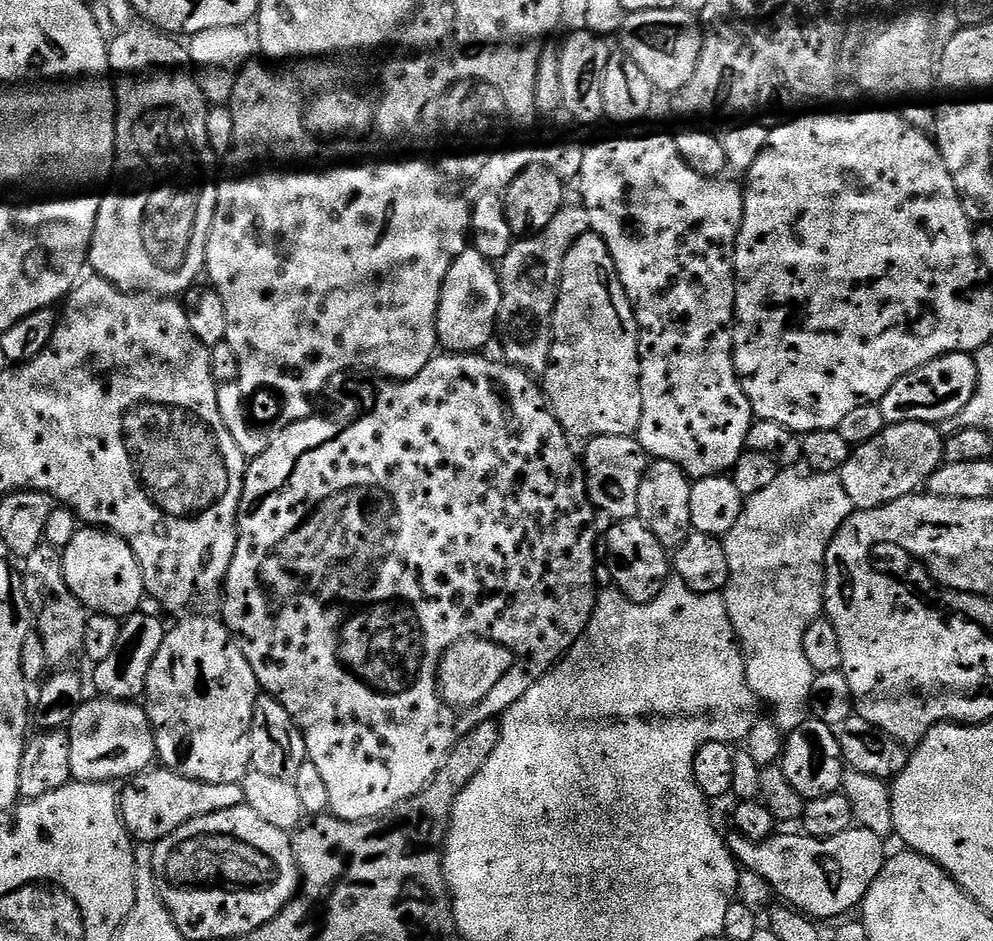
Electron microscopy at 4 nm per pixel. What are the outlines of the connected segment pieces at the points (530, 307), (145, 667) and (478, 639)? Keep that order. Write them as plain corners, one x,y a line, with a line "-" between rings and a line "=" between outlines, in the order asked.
566,202
558,210
558,214
554,214
554,219
550,221
550,226
546,226
546,230
542,230
536,236
529,236
527,238
520,238
512,245
512,249
508,252
508,257
499,265
498,271
500,274
500,289
504,292
502,294
502,306
500,307
500,319
498,321
498,340
502,342
502,348
504,350
505,361
509,364
513,364
518,368
523,369
526,372
531,373
533,376
542,376
548,369
549,356
552,353
552,315
556,309
556,295
560,293
560,279
562,278
562,266
566,262
566,254
570,250
570,246
574,246
574,242
578,242
578,238
582,238
588,231
588,215
584,209
583,203
=
141,610
121,623
118,646
114,646
114,654
110,654
106,662
95,665
96,673
92,676
92,684
100,691
97,693
101,697
129,702
139,701
143,697
150,666
162,646
166,631
166,624
156,616
147,616
146,612
=
468,632
468,636
459,636
458,642
442,654
438,674
432,679
432,692
436,692
440,708
444,708
444,712
452,712
452,716
460,720
460,716
468,716
468,712
476,712
476,708
484,708
484,704
490,703
491,692
508,680
513,663
512,651
506,646
490,638
482,638
477,632

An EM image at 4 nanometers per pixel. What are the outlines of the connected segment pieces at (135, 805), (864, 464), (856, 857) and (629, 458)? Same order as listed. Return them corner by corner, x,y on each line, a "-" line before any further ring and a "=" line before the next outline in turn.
156,766
131,777
123,785
120,792
120,816
124,819
126,830
133,841
155,845
156,841
165,840
170,834
174,834
174,830
178,830
178,826
186,826
186,822
194,818
202,818
206,814
218,814
218,810
234,810
234,806
242,803
244,803
243,783
198,782
163,766
=
908,421
889,424
878,438
855,445
852,457
838,473
846,494
850,494
853,509
880,508
903,496
919,493
944,463
944,441
937,425
=
853,826
838,838
826,838
819,840
807,834
800,836
780,836
774,834
769,840
748,840
738,831
729,831
726,843
737,865
745,873
757,876
765,880
773,893
780,896
785,905
791,906
795,911
811,918
813,921
832,920
835,916
847,917
851,908
859,909
864,902
865,894
870,886
878,878
878,874
884,868
886,851
884,852
885,837
874,834
870,830
=
595,436
587,441
582,463
593,508
612,516
613,521
633,519
638,513
638,486
642,486
642,478
650,463
639,439
636,436

